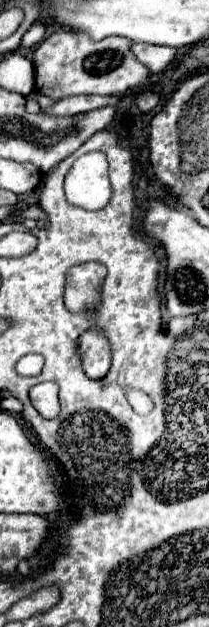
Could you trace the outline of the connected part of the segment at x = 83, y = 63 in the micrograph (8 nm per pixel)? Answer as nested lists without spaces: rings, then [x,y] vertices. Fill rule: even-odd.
[[[58,31],[44,39],[34,51],[36,91],[52,99],[70,95],[124,95],[144,83],[150,75],[144,63],[134,59],[130,41],[122,37],[106,37],[92,41],[84,31]]]

